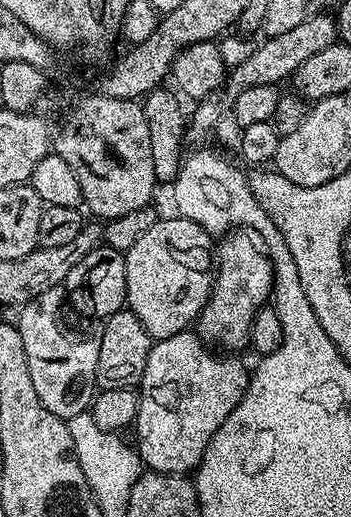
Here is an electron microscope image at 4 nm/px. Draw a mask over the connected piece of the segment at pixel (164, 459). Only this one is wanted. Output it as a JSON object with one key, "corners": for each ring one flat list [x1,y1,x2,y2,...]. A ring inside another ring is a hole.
{"corners":[[186,331,171,335,171,339,153,341,149,346,147,367,139,386,139,411,135,422,137,443,135,449,142,462,155,473,180,473,189,475,201,464,206,447,211,443,215,431,235,411,239,399,249,386,250,370,237,355,222,355,206,345,196,332]]}

